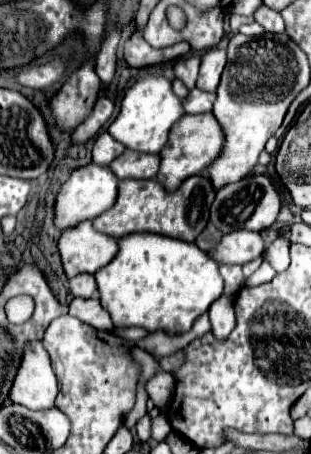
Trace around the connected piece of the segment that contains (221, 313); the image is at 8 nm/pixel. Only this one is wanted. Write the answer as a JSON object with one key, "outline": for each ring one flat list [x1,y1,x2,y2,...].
{"outline":[[221,295,221,299,217,299,217,303,213,303,213,307,209,307,209,319,213,325,215,337,225,339,233,331,233,325,235,325,231,299]]}

